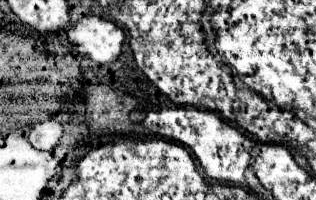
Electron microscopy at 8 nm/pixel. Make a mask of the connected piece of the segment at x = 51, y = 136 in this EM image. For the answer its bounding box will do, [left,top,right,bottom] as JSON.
[28,121,62,151]

